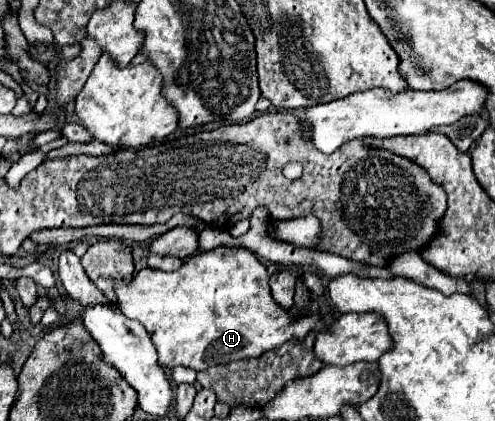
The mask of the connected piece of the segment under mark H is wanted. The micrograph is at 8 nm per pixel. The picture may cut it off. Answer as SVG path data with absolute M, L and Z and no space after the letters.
M218 247L206 253L198 253L184 261L184 265L174 273L164 273L156 269L142 269L132 283L118 283L116 285L116 297L120 311L140 321L148 335L152 337L152 343L158 351L158 361L162 367L172 369L176 365L190 367L196 371L230 363L236 359L248 359L248 357L260 357L266 351L280 347L282 343L296 339L304 341L304 337L314 331L326 331L326 323L320 315L290 315L284 307L276 305L272 299L272 291L268 285L268 271L258 261L258 257L248 249L232 249L232 247Z

